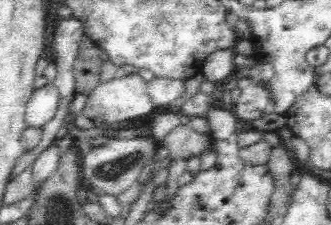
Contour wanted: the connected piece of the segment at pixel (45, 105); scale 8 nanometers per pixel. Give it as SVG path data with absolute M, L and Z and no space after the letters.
M49 82L41 89L35 89L26 105L24 120L27 127L42 128L49 123L59 104L59 94L55 90L53 83Z

